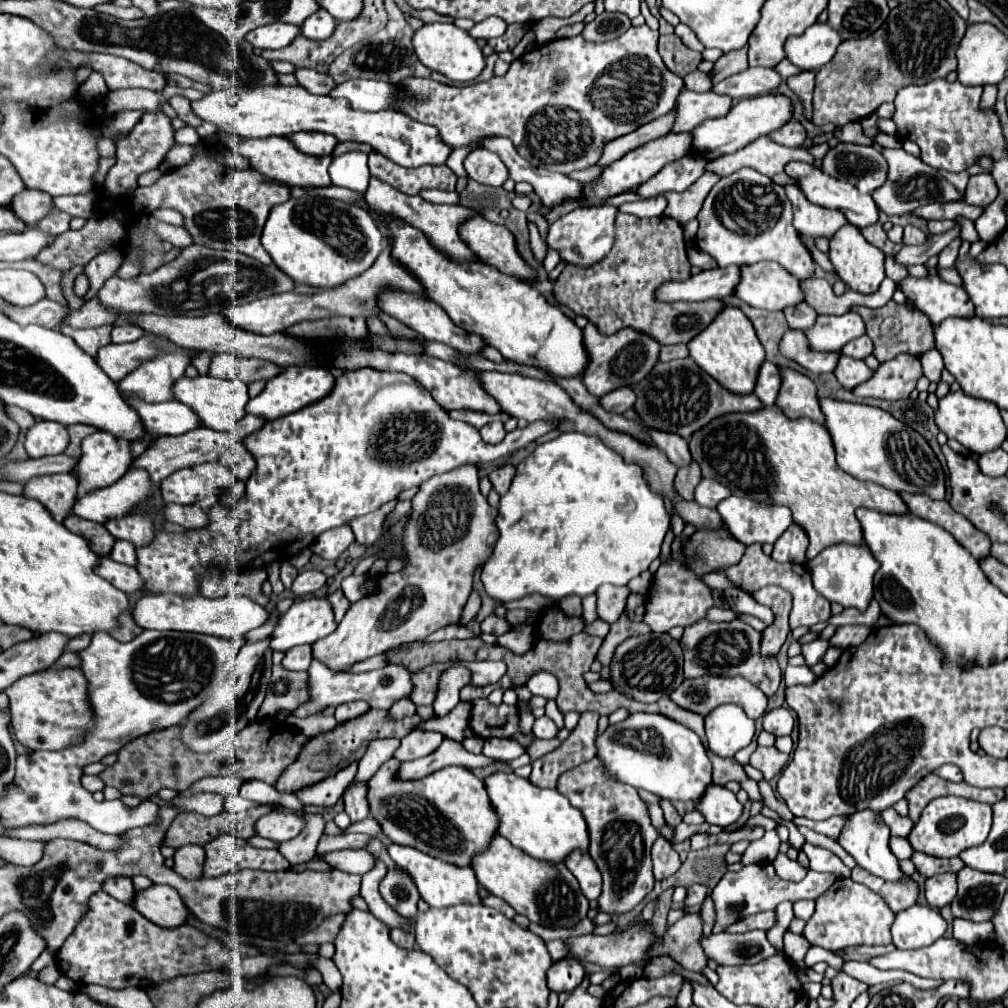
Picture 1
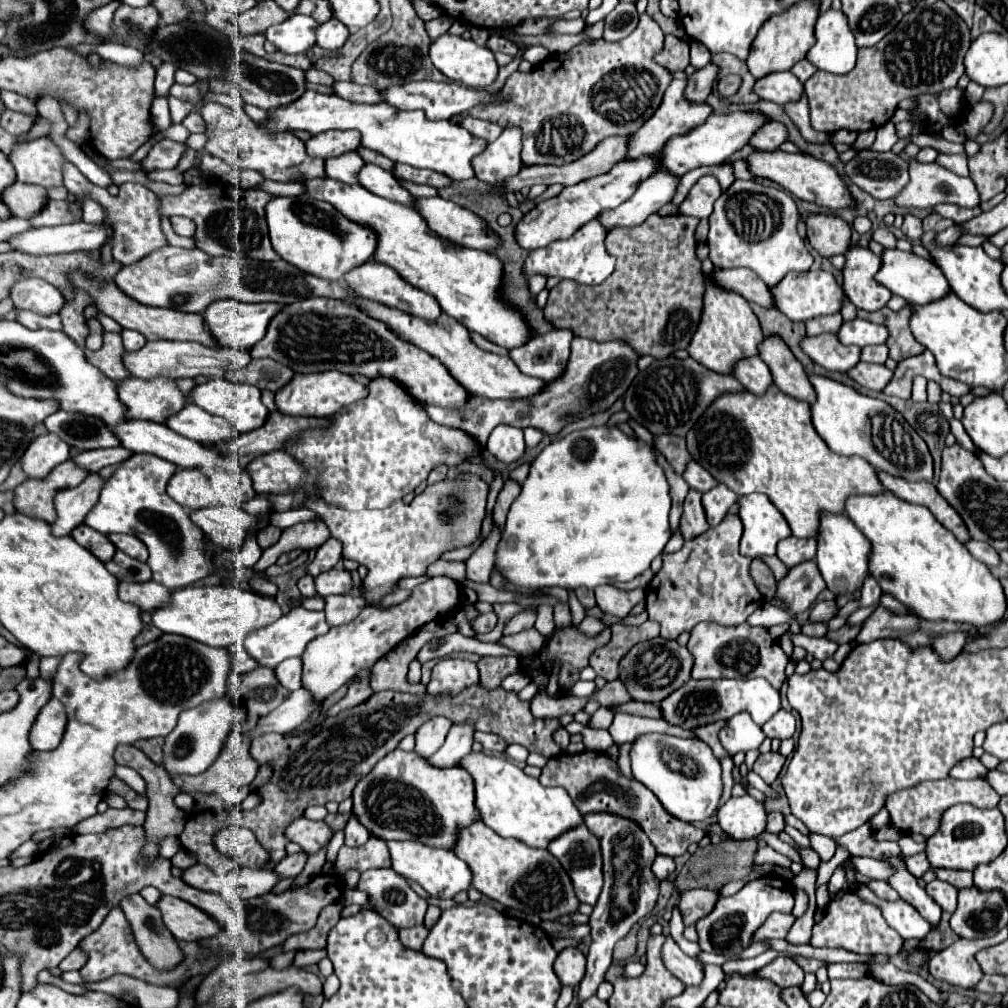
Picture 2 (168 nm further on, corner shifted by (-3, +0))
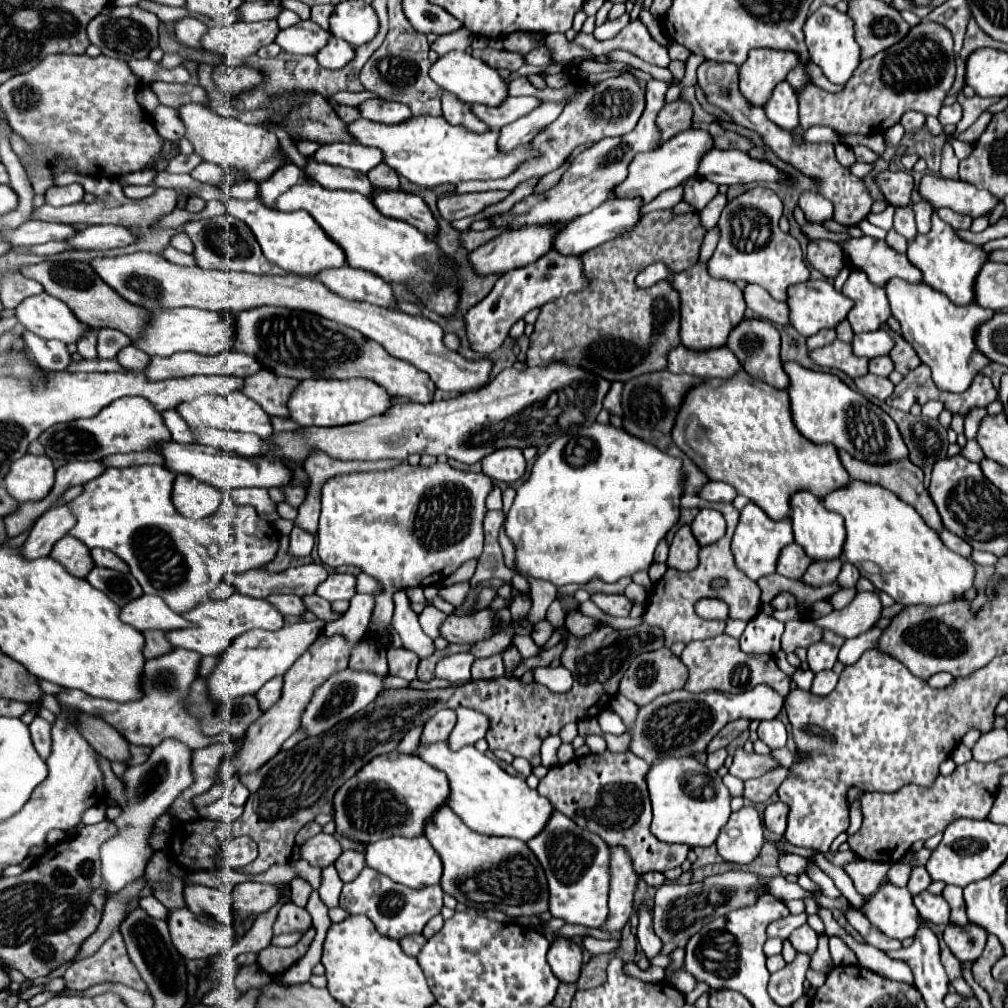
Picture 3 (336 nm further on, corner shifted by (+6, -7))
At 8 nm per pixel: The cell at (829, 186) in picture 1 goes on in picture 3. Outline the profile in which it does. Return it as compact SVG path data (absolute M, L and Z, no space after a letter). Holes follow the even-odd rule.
M708 151L700 159L700 177L718 185L744 185L752 181L786 181L786 175L770 163L748 157L742 151Z

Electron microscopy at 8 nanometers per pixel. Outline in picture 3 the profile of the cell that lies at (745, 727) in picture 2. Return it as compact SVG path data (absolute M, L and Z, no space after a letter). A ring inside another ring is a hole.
M718 749L718 751L714 751L714 753L708 753L708 759L706 759L706 767L710 769L710 771L718 771L722 765L724 765L724 759L726 759L726 749Z

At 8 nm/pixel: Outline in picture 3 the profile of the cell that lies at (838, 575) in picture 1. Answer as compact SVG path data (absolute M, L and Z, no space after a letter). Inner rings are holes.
M798 491L790 497L790 519L792 519L796 543L802 545L804 551L814 561L828 561L828 559L836 559L842 555L842 545L844 545L844 537L846 537L844 519L840 515L824 509L822 501L818 497L814 497L810 491Z

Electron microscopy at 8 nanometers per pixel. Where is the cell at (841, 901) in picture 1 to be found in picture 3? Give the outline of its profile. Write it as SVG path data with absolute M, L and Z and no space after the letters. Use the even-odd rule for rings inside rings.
M798 953L792 963L788 963L784 969L770 975L768 995L774 1003L780 1003L782 1007L792 1005L798 997L804 995L802 983L804 983L808 963L810 963L810 957L804 953Z

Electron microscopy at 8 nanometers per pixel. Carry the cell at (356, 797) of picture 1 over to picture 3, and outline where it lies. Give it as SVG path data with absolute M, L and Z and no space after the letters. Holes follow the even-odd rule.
M344 851L340 855L340 859L334 863L336 869L338 869L338 875L344 883L356 879L356 875L364 869L366 861L364 861L364 855L358 853L358 851Z

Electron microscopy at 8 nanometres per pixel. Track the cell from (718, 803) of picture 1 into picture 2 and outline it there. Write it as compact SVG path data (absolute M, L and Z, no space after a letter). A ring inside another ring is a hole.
M749 794L741 798L729 798L719 808L717 822L733 838L749 840L765 830L765 808Z

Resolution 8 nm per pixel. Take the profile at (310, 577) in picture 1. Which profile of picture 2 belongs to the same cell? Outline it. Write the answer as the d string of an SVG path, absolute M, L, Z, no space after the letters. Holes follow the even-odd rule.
M331 568L331 570L315 576L315 588L317 588L319 596L343 594L343 592L349 592L351 586L353 586L353 582L351 582L351 576L347 570Z

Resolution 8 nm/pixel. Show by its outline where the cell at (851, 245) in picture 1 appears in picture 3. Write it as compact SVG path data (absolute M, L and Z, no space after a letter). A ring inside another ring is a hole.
M858 269L850 273L842 293L854 301L854 307L848 313L848 321L854 333L878 331L892 315L884 289L870 283L868 277Z

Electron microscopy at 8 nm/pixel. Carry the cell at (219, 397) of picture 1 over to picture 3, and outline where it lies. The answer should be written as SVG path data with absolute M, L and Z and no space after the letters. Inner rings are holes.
M242 393L230 395L204 395L192 401L194 411L198 411L200 419L208 427L224 429L224 431L242 431L242 433L256 433L260 437L270 437L274 433L270 417L264 409Z

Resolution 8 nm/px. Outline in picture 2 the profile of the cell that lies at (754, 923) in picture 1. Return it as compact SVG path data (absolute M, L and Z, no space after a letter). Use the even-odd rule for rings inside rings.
M773 912L769 916L769 920L765 920L765 924L761 924L761 930L757 930L753 934L753 942L765 940L765 938L785 938L787 932L791 930L795 918L791 914L783 914L783 912Z

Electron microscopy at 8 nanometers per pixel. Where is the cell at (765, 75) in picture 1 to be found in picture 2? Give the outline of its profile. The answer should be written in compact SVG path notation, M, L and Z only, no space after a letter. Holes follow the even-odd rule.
M771 72L769 76L755 82L753 92L757 92L757 96L763 100L787 104L801 96L803 84L791 72Z

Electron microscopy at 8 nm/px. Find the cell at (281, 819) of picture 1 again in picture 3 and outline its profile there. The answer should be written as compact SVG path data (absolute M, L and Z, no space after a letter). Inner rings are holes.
M318 833L316 837L308 839L300 847L300 853L302 853L302 859L306 859L310 865L328 867L342 855L342 847L332 835Z

